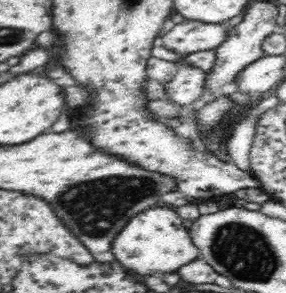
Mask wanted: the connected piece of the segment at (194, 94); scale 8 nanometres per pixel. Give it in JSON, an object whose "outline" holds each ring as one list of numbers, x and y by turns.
{"outline":[[188,64,179,66,175,77,164,84,167,98,181,106,193,103,205,89,207,74,209,72]]}

